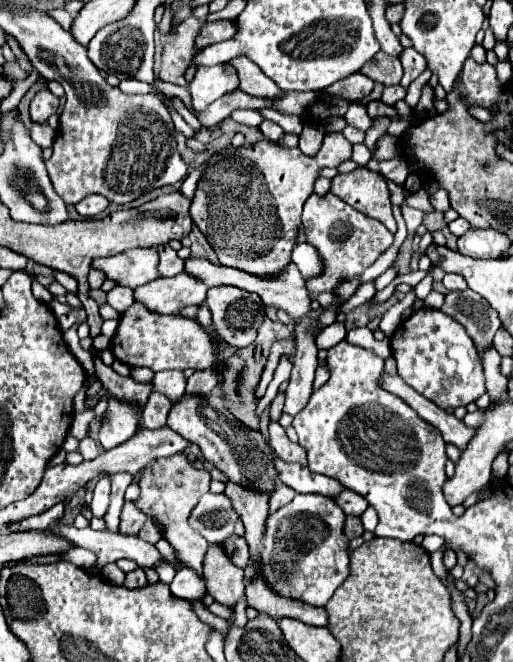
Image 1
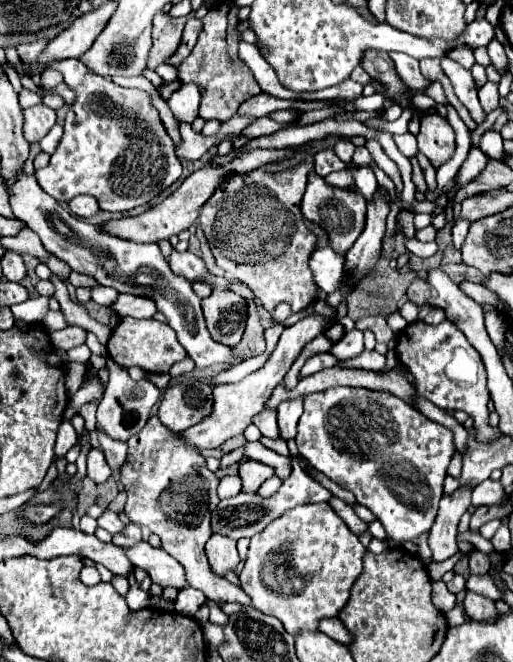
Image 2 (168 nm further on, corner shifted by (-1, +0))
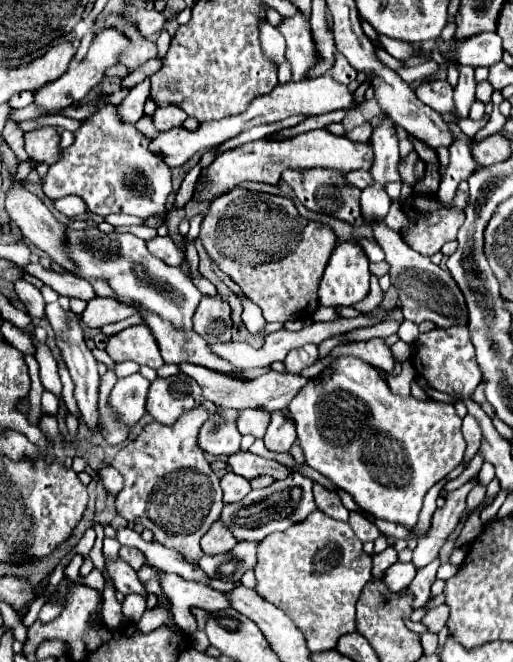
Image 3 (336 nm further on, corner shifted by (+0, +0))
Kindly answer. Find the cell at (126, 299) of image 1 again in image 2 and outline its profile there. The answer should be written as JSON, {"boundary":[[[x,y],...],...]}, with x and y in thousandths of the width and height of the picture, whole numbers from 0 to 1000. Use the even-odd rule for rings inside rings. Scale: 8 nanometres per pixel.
{"boundary":[[[181,434],[181,443],[177,443],[177,452],[193,461],[220,461],[228,449],[232,449],[232,440],[220,440],[216,434]]]}

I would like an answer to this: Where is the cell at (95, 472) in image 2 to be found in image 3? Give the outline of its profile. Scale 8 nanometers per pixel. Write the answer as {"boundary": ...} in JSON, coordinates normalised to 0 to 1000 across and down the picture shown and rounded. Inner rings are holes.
{"boundary":[[[203,705],[195,711],[195,724],[199,724],[207,742],[218,745],[218,748],[230,748],[238,742],[238,736],[242,736],[242,721],[222,705]]]}

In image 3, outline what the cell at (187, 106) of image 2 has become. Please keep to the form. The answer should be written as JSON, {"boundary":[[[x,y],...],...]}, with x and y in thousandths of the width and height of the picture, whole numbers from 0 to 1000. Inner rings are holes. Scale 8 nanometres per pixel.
{"boundary":[[[308,162],[296,174],[296,186],[308,198],[331,198],[339,192],[351,192],[359,186],[366,174],[359,174],[359,168],[351,168],[351,162]]]}

